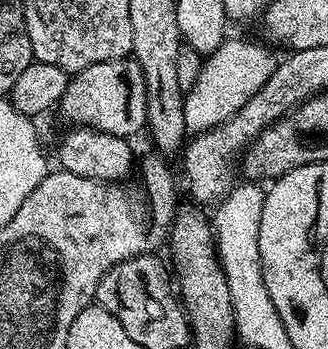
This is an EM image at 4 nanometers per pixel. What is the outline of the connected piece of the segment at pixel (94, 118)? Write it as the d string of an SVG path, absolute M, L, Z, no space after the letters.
M133 57L88 65L83 71L73 72L60 104L60 111L71 119L71 124L123 137L131 137L146 127L147 109L144 73Z

